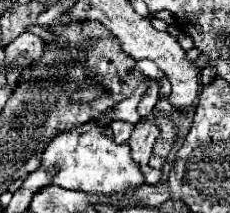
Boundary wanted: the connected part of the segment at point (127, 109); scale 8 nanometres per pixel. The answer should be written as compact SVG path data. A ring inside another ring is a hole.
M138 87L130 99L126 99L126 101L122 101L122 103L116 105L116 109L118 109L118 119L128 121L128 123L136 123L136 121L140 119L138 111L136 111L136 105L138 105L140 97L144 95L144 91L146 91L146 87Z

